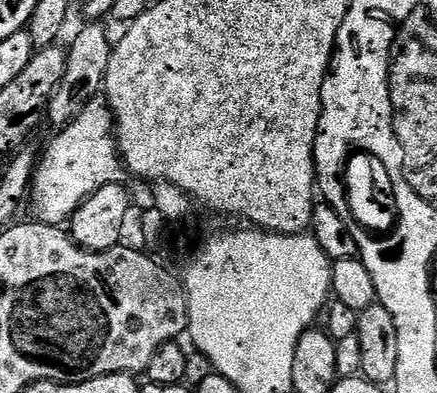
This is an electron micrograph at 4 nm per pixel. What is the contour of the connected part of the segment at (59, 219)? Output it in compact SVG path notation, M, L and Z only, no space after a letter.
M93 100L85 106L73 122L59 131L60 134L39 157L36 176L32 179L30 210L37 219L51 226L60 226L71 219L78 209L98 188L117 185L126 171L120 161L114 137L114 119L107 101Z

